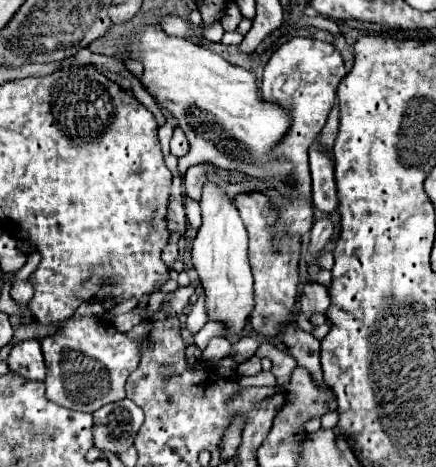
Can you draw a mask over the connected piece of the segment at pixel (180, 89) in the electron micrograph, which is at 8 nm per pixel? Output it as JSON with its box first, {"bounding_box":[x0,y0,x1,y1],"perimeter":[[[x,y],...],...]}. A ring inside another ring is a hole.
{"bounding_box":[131,27,291,191],"perimeter":[[[145,27],[131,47],[131,59],[139,59],[145,65],[141,83],[159,107],[173,113],[189,139],[189,153],[177,161],[181,163],[181,177],[189,165],[213,163],[215,167],[239,171],[247,177],[267,179],[279,191],[289,187],[285,183],[289,161],[273,159],[271,151],[287,135],[291,119],[283,107],[261,99],[253,71],[231,65],[221,55],[189,39],[171,37],[157,27]]]}

